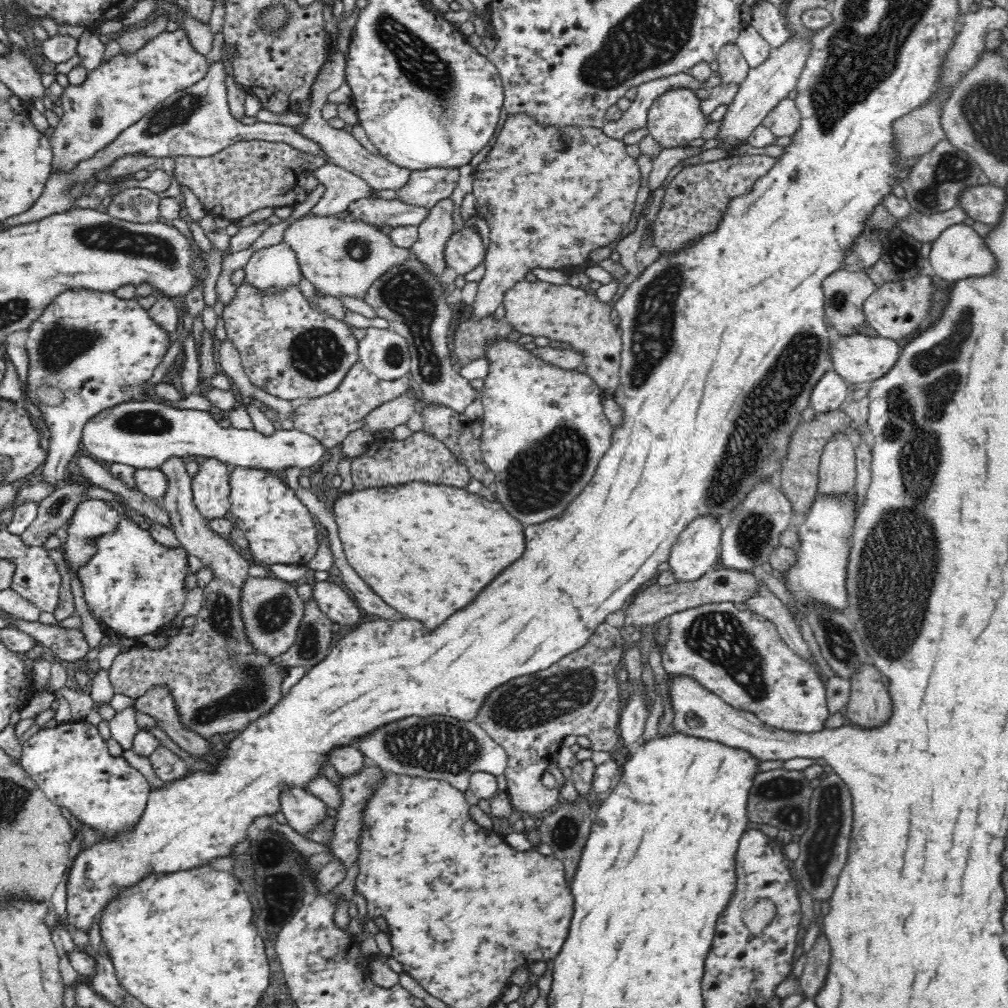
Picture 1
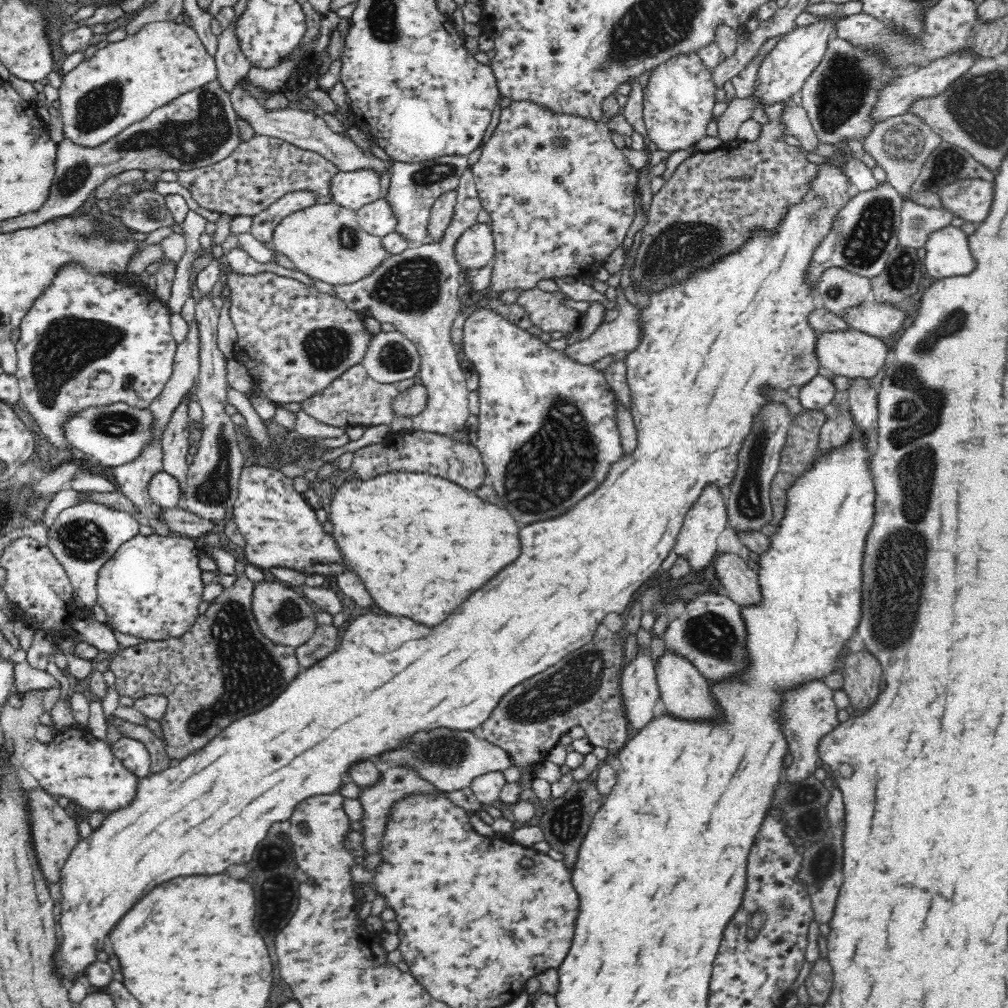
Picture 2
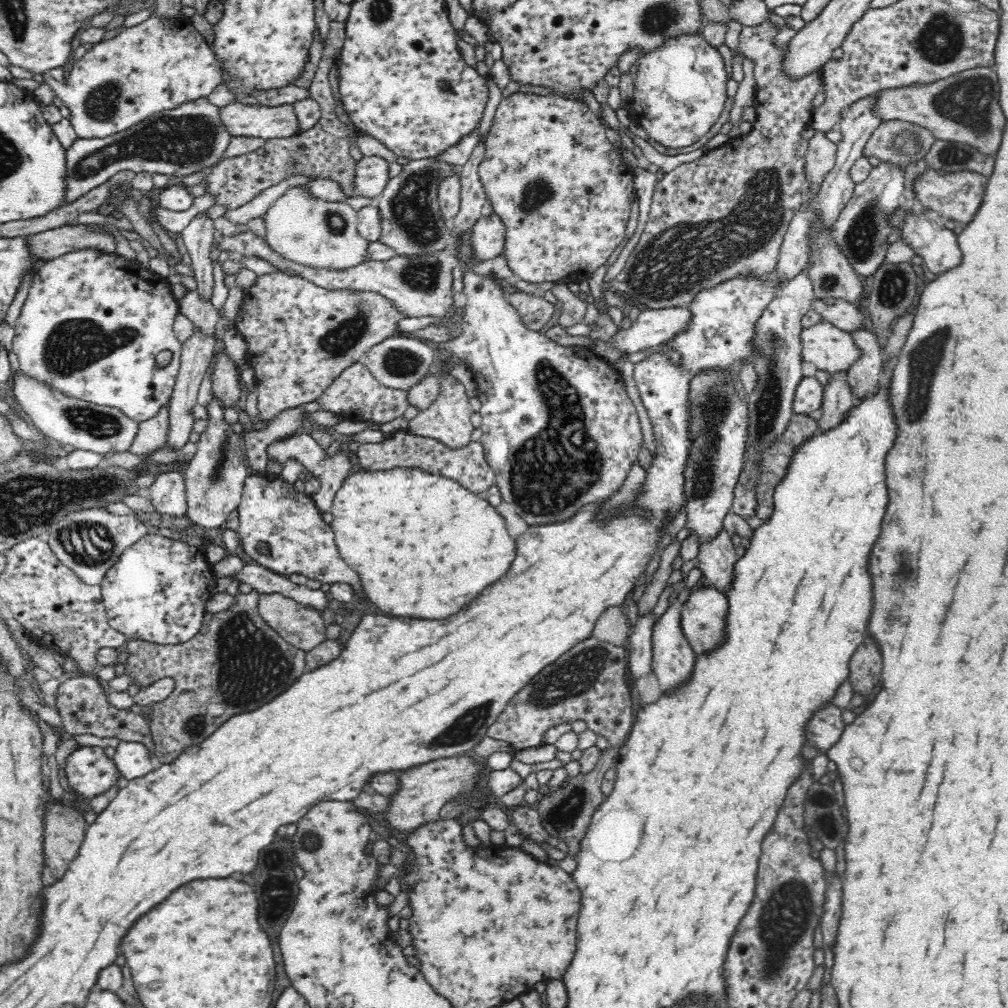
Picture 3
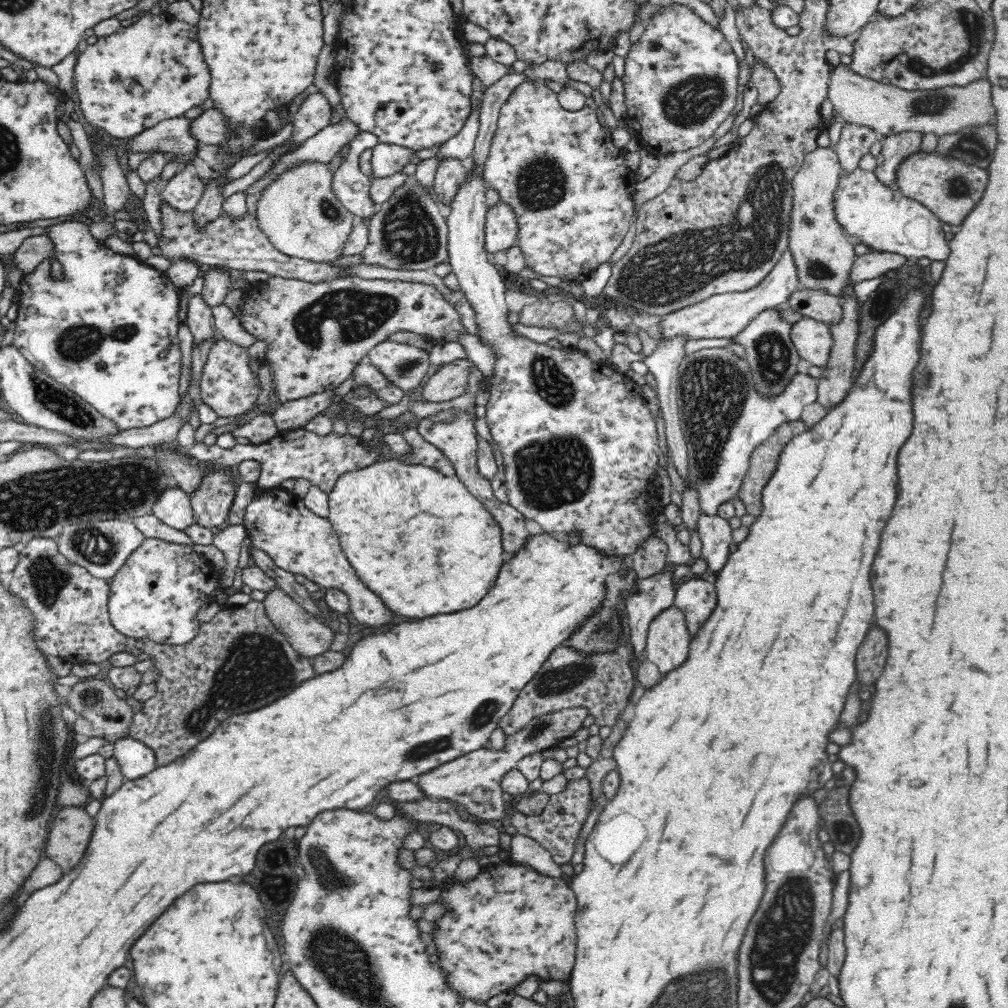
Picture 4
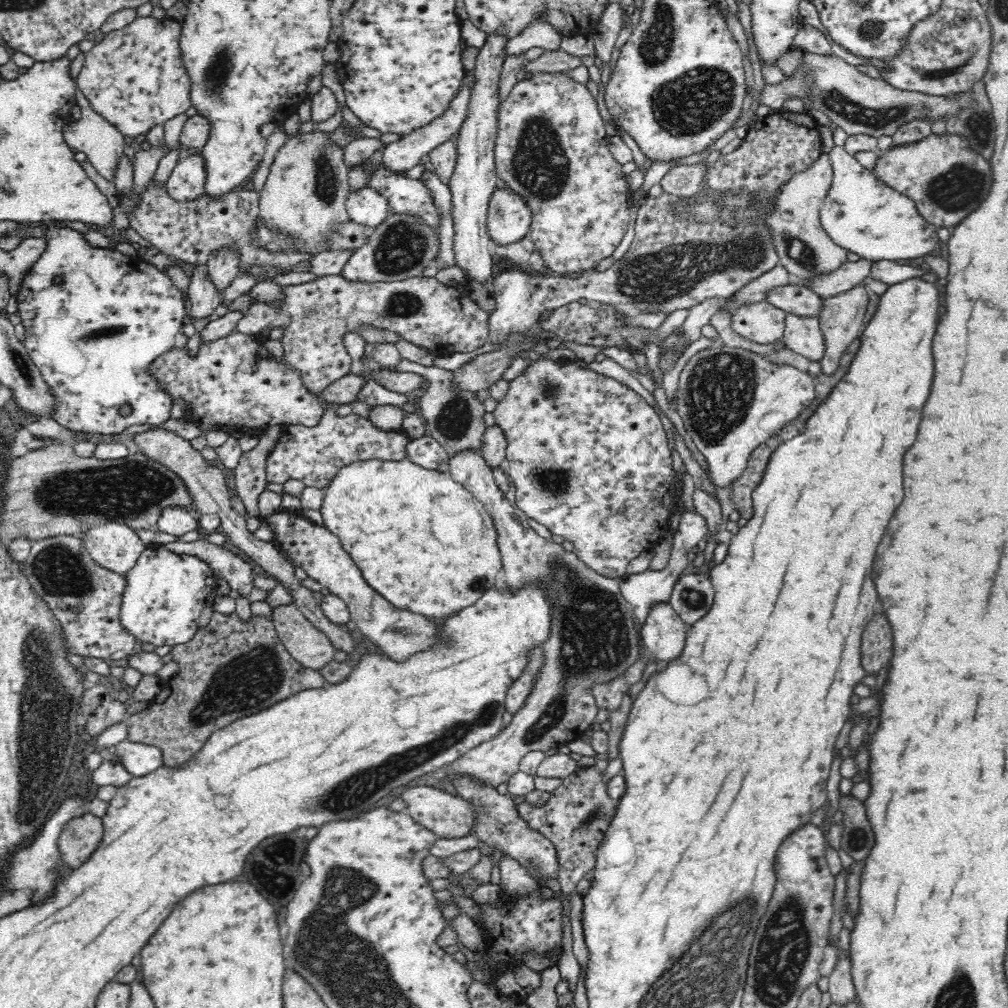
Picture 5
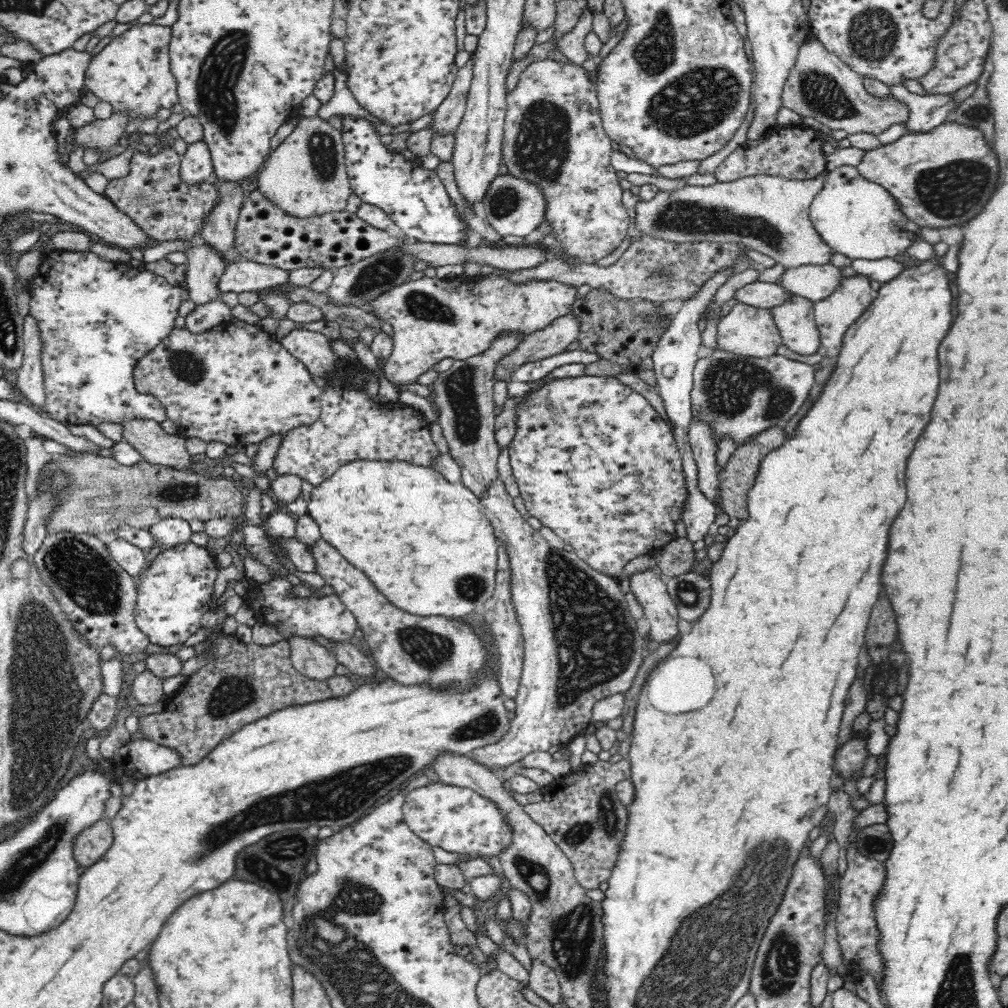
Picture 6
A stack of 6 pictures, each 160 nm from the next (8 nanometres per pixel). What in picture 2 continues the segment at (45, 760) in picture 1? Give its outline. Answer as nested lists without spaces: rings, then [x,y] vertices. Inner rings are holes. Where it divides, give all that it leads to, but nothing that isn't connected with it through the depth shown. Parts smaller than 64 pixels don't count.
[[[68,726],[57,730],[47,743],[30,740],[24,756],[23,767],[47,794],[66,797],[89,814],[102,812],[108,816],[127,807],[138,791],[138,776],[122,764],[107,741],[97,738],[86,727]]]

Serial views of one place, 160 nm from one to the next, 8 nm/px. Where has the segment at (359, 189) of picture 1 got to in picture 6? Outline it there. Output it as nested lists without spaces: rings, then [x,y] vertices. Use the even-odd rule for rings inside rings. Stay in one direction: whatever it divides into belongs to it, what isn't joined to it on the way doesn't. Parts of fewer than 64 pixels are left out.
[[[471,53],[470,60],[457,70],[448,96],[434,112],[434,118],[430,123],[434,135],[452,133],[458,128],[464,116],[467,96],[472,86],[474,60],[476,60],[476,55]]]

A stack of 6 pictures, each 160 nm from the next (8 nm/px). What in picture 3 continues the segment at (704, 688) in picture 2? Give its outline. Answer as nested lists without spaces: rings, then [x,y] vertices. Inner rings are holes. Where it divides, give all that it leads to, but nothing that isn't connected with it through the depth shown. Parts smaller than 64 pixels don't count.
[[[697,567],[693,568],[685,581],[685,588],[680,592],[677,600],[668,605],[666,612],[656,620],[653,626],[653,635],[651,638],[652,662],[651,668],[656,671],[662,692],[670,691],[683,683],[692,672],[695,654],[693,647],[690,646],[686,635],[682,630],[682,606],[688,599],[688,594],[692,592],[697,585],[703,582],[703,573]]]

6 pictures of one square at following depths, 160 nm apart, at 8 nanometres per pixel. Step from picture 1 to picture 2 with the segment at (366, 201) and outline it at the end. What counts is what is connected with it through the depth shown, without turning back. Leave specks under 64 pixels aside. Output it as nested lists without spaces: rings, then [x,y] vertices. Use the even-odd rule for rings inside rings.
[[[382,196],[355,211],[357,222],[368,234],[383,237],[394,232],[397,225],[396,213]]]

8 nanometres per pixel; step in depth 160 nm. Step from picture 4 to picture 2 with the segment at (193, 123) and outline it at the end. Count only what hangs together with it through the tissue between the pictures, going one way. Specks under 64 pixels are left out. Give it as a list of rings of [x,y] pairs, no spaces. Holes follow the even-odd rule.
[[[248,79],[238,80],[230,92],[230,97],[237,117],[242,117],[252,124],[255,128],[253,130],[254,134],[278,137],[286,142],[298,145],[304,150],[317,152],[324,158],[330,159],[330,162],[333,162],[337,166],[337,170],[340,171],[370,169],[380,178],[385,173],[391,172],[392,161],[375,157],[360,148],[350,137],[332,131],[323,121],[323,118],[318,117],[316,114],[307,114],[290,107],[284,108],[282,112],[280,110],[266,112],[262,103],[256,101],[250,94],[249,86]]]

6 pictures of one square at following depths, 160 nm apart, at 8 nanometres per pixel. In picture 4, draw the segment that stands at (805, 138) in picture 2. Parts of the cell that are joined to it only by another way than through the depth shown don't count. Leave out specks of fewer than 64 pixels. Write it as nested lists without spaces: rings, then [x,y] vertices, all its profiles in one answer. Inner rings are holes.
[[[818,147],[806,155],[801,169],[794,175],[792,208],[788,231],[788,248],[796,267],[800,287],[826,291],[839,296],[850,267],[857,257],[854,243],[839,228],[832,212],[832,195],[842,173],[834,147]]]

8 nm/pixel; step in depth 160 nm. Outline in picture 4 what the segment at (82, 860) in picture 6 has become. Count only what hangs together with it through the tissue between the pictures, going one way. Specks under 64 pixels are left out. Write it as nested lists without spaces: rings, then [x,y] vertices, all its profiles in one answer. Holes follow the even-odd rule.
[[[64,807],[54,818],[47,835],[46,853],[64,875],[80,865],[94,830],[94,817],[81,807]]]

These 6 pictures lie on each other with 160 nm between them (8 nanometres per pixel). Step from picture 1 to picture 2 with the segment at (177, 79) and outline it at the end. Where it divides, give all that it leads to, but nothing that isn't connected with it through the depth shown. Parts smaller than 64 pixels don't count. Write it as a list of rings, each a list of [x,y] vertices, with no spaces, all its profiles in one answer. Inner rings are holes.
[[[153,22],[122,41],[107,43],[90,60],[83,60],[72,72],[62,76],[59,88],[63,136],[83,147],[95,147],[120,134],[153,110],[169,104],[174,98],[214,80],[217,77],[215,58],[206,53],[196,31],[184,23]]]

